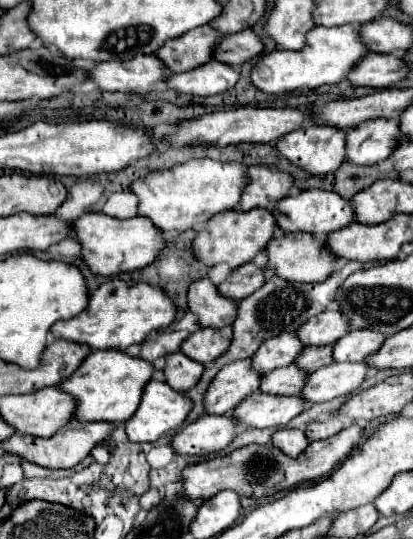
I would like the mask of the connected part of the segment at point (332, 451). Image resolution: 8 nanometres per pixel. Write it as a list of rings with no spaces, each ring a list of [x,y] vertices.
[[[350,425],[340,433],[332,435],[326,441],[312,441],[310,447],[302,453],[302,459],[292,459],[284,455],[272,443],[268,445],[246,445],[234,449],[228,455],[216,455],[212,459],[186,465],[182,471],[182,489],[178,491],[180,499],[208,499],[220,491],[236,491],[240,497],[262,499],[294,485],[304,485],[316,479],[330,475],[364,439],[364,429],[360,425]]]

